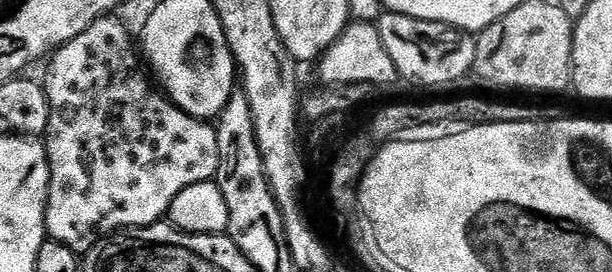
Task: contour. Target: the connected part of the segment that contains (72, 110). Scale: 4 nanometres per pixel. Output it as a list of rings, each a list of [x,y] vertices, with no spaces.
[[[116,17],[96,19],[79,37],[52,52],[43,78],[49,102],[49,124],[43,136],[49,158],[45,230],[52,242],[67,245],[67,249],[78,253],[89,251],[114,233],[162,222],[169,214],[171,201],[183,189],[217,178],[216,126],[189,115],[160,90],[153,91],[154,84],[145,80],[137,64],[139,51],[133,45],[135,39]]]

